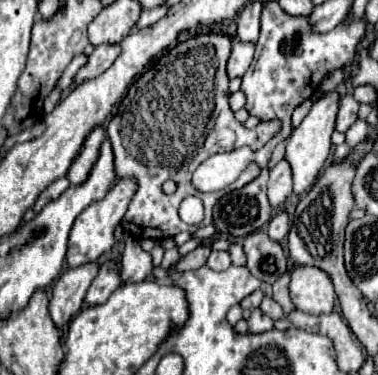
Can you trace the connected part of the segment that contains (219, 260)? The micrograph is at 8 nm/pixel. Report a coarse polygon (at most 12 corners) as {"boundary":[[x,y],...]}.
{"boundary":[[211,251],[207,267],[225,271],[231,265],[227,251]]}

